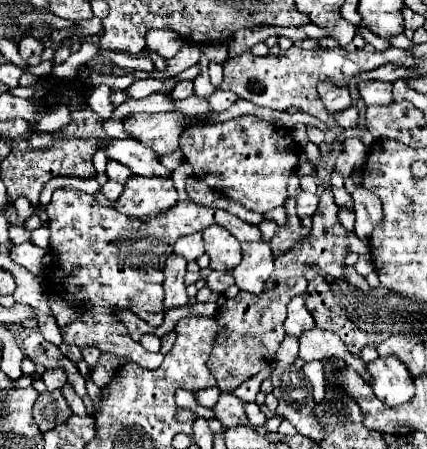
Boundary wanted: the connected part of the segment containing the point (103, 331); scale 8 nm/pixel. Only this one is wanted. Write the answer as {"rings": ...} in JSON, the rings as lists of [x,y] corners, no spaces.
{"rings":[[[55,189],[45,211],[51,221],[49,245],[53,247],[53,263],[65,273],[61,281],[61,297],[79,313],[79,319],[61,331],[63,339],[77,347],[93,345],[101,351],[109,351],[115,337],[127,333],[111,307],[131,309],[149,325],[163,323],[163,265],[171,255],[175,241],[183,235],[183,221],[179,217],[191,217],[191,233],[217,223],[239,241],[261,241],[257,225],[245,223],[221,209],[195,205],[193,201],[179,203],[159,217],[139,221],[115,211],[113,207],[99,205],[89,193],[77,189]]]}

